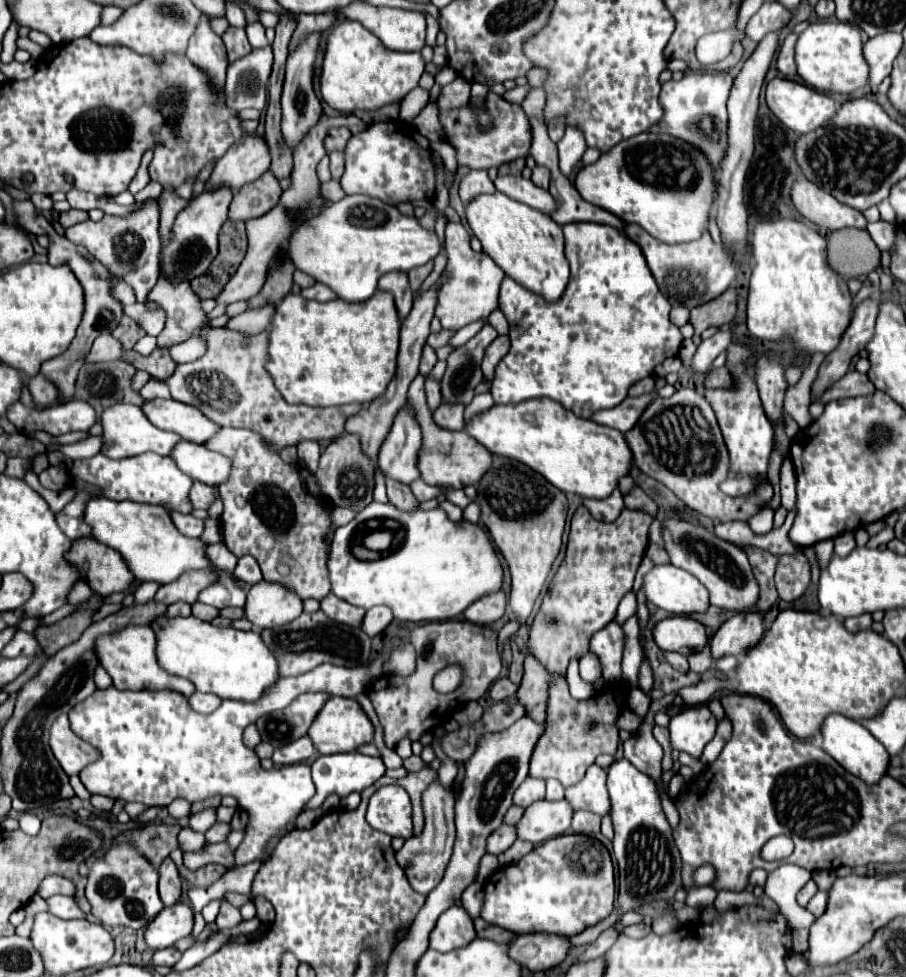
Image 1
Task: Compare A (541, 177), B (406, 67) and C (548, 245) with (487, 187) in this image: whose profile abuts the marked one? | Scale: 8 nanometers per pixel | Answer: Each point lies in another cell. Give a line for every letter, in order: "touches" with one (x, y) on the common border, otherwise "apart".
A: apart
B: apart
C: touches (480, 194)

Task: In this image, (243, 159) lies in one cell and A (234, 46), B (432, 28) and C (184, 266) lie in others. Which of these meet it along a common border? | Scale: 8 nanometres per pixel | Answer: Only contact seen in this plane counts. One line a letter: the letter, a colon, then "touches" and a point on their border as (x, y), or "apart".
A: apart
B: apart
C: touches (221, 184)

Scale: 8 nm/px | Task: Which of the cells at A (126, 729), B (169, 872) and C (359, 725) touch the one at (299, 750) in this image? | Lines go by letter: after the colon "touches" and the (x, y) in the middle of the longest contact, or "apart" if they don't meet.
A: touches (291, 764)
B: apart
C: touches (312, 742)

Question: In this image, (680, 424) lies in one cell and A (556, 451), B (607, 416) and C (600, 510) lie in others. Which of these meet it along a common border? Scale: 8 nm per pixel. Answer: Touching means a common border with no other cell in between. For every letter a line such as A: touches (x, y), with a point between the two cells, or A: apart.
A: touches (629, 448)
B: touches (641, 414)
C: apart

